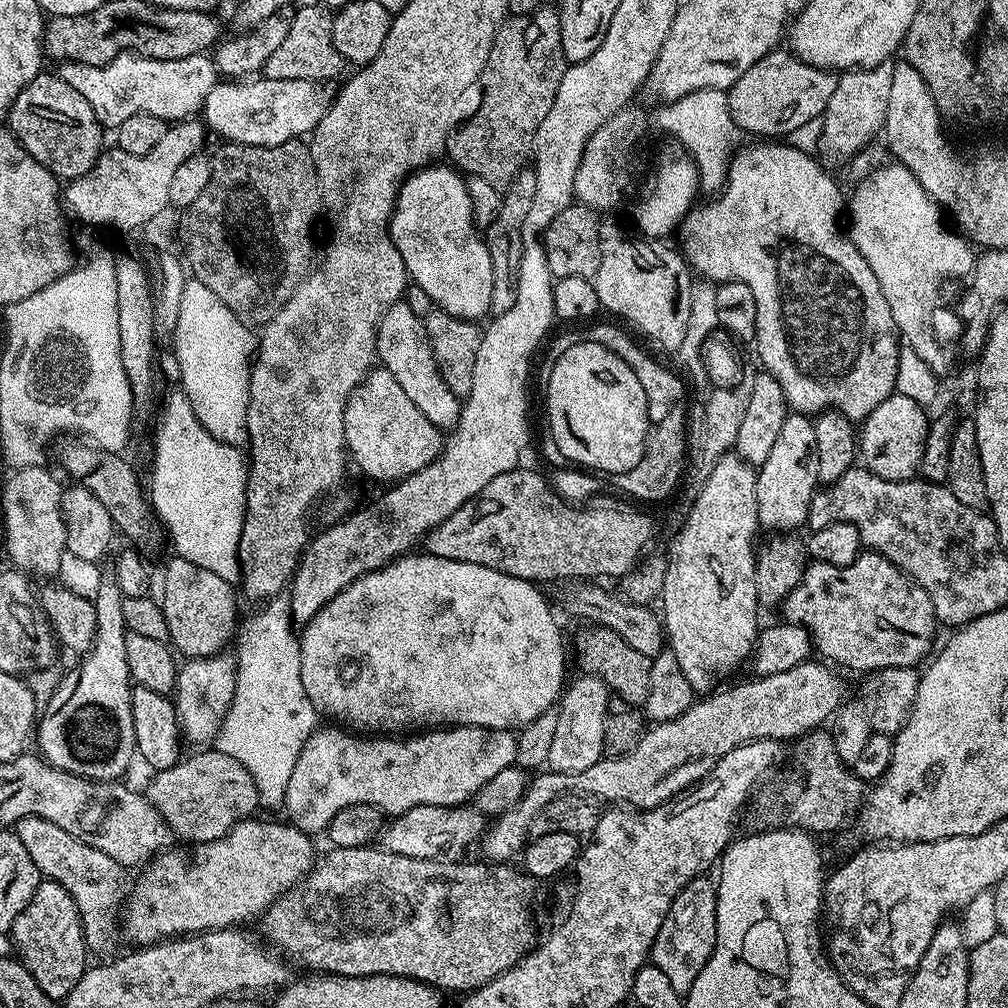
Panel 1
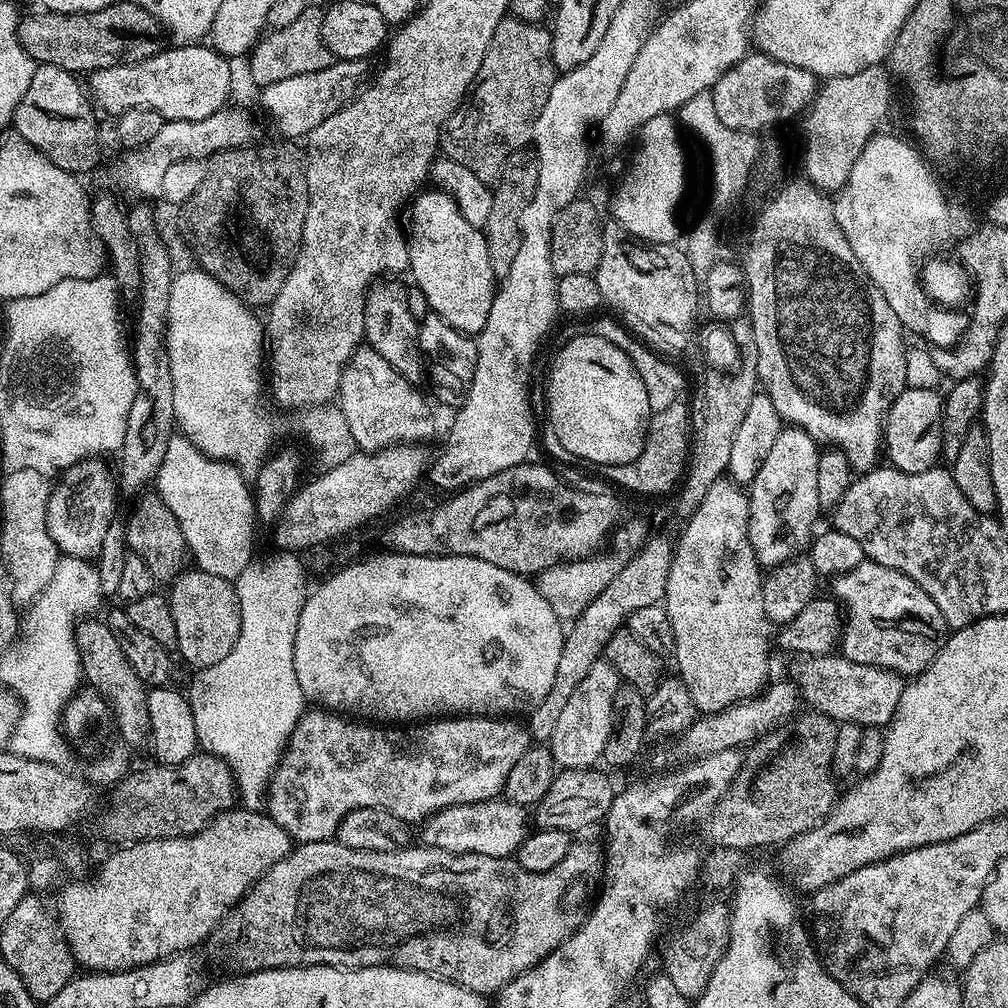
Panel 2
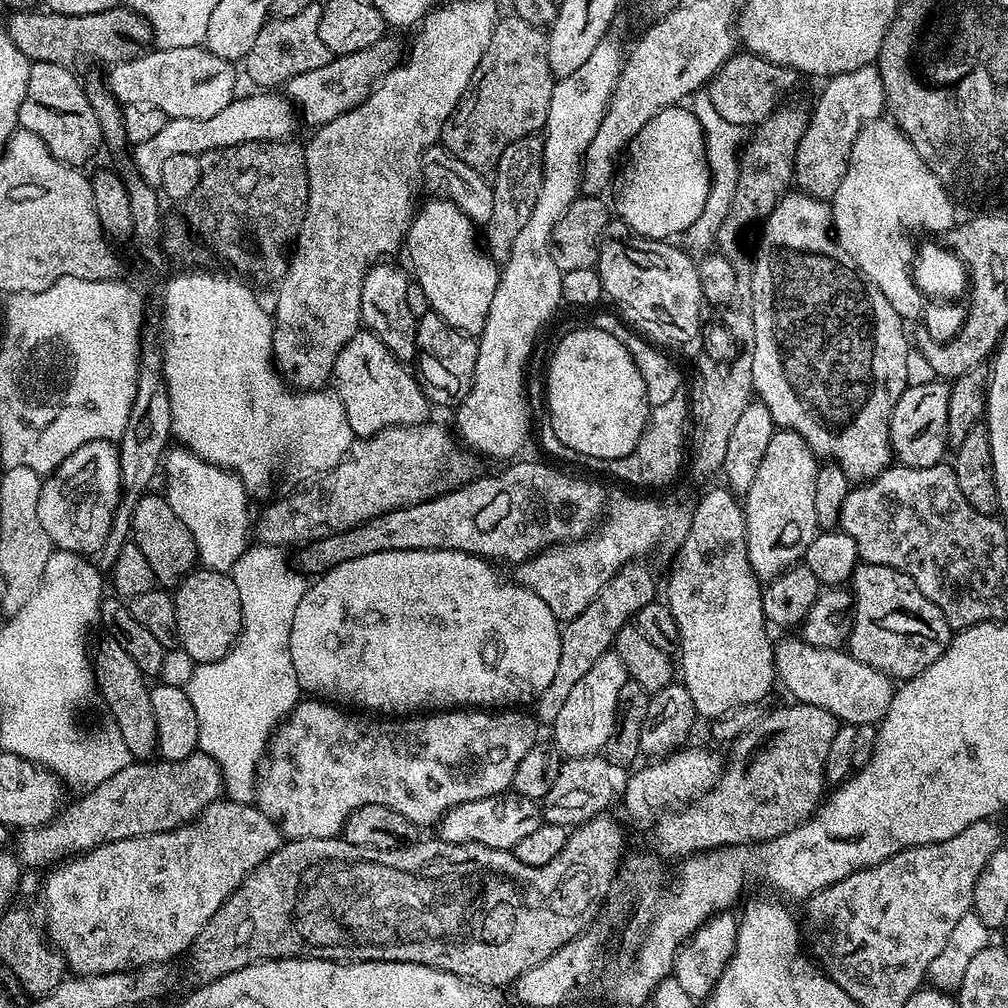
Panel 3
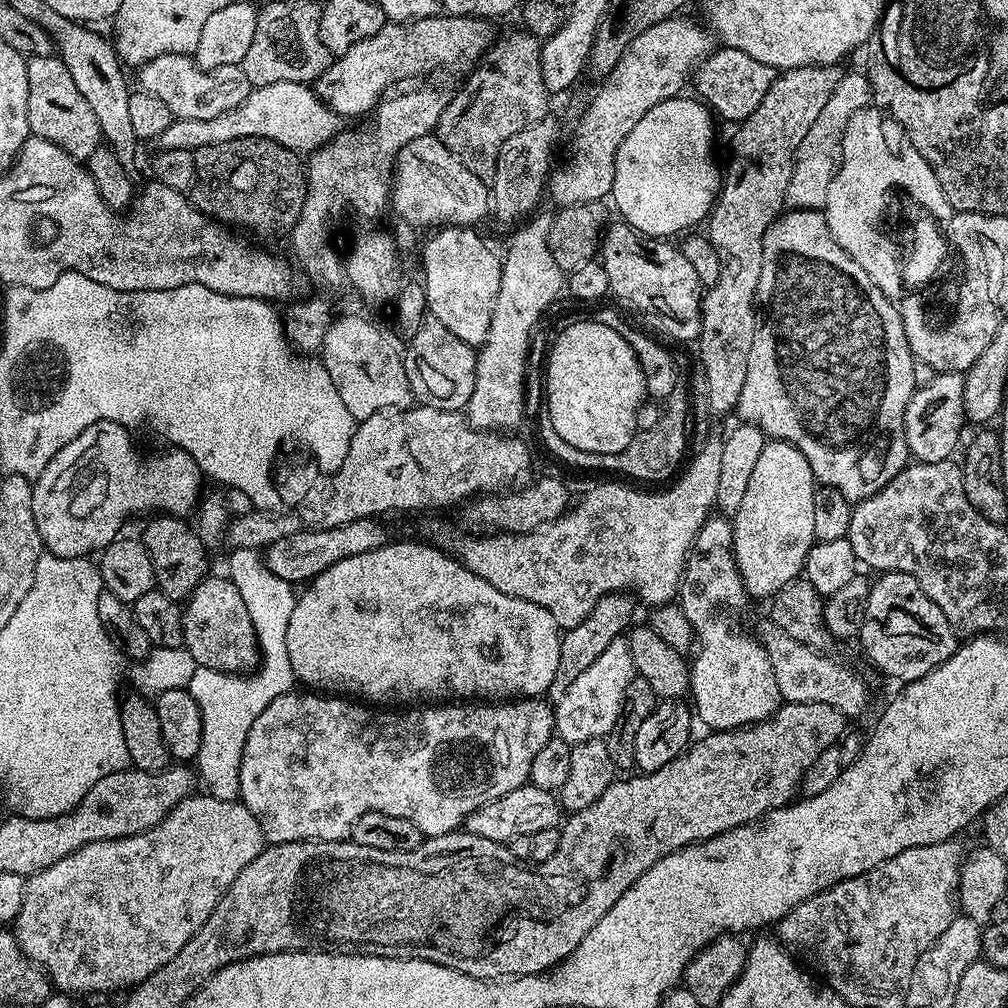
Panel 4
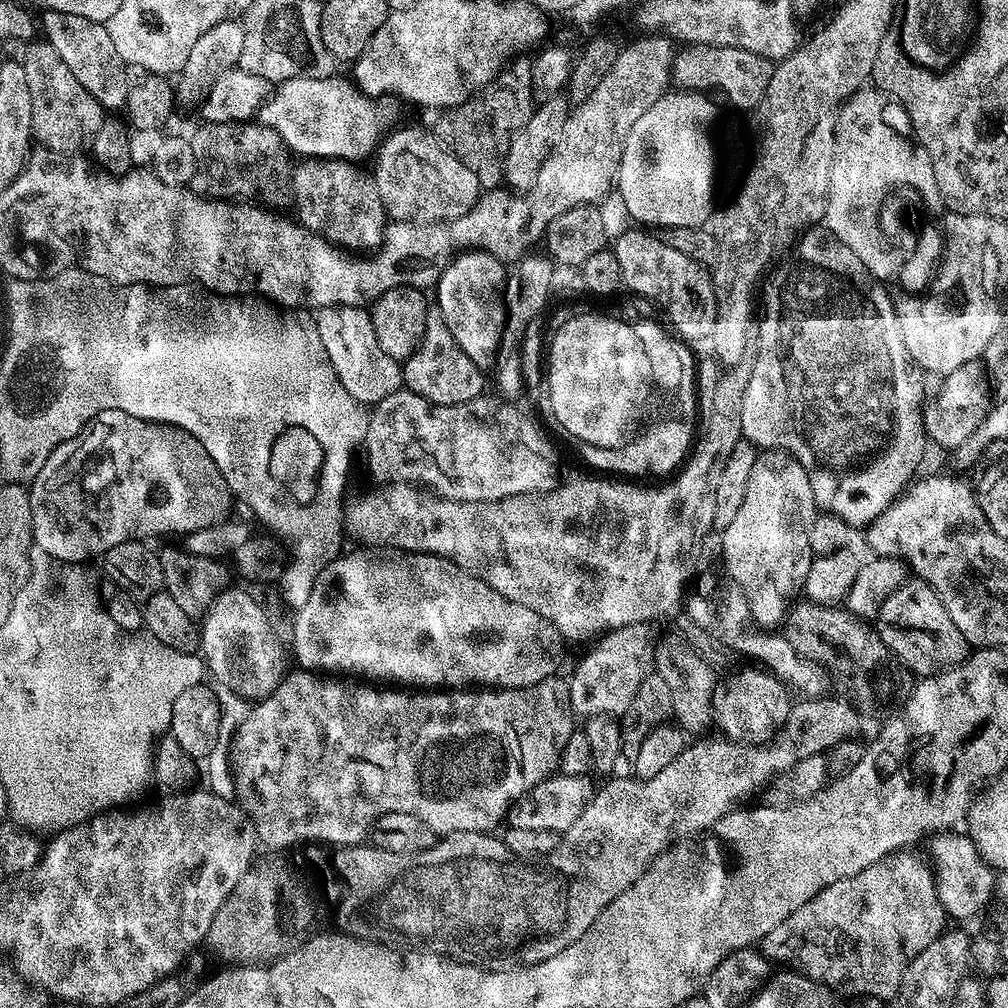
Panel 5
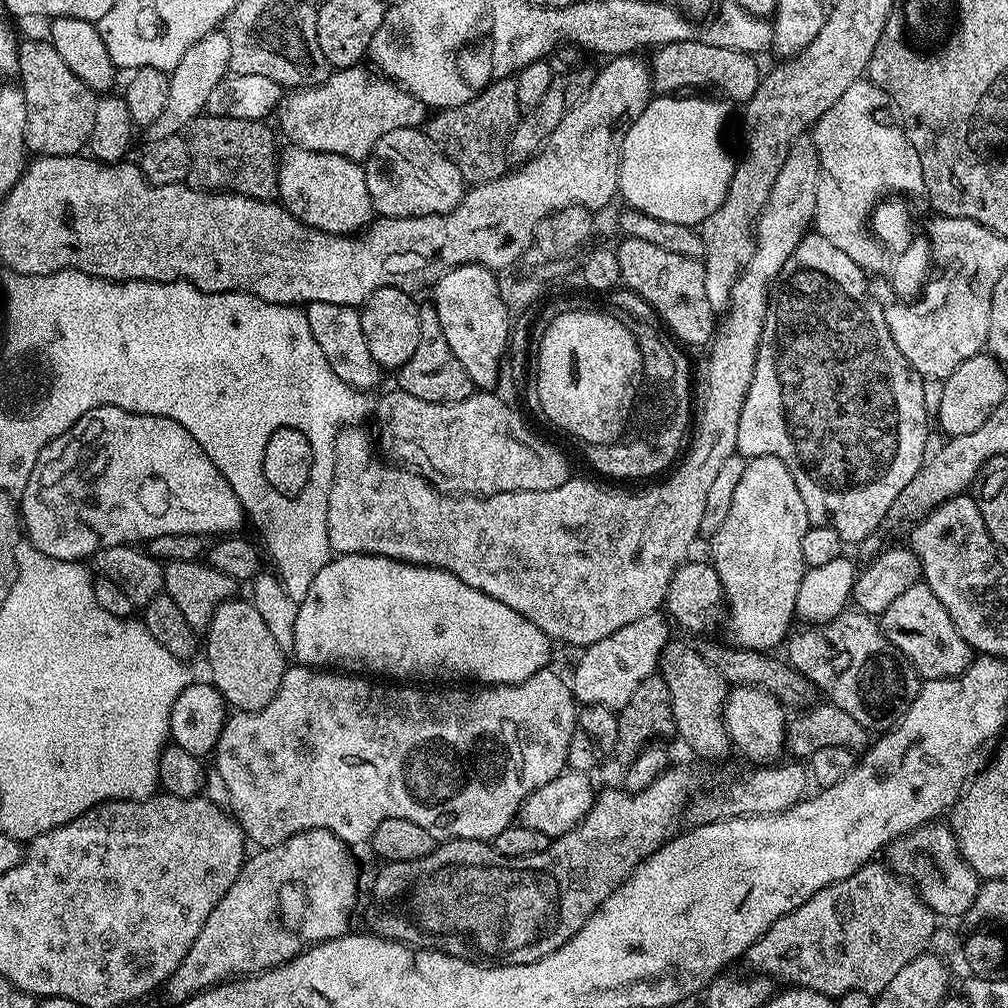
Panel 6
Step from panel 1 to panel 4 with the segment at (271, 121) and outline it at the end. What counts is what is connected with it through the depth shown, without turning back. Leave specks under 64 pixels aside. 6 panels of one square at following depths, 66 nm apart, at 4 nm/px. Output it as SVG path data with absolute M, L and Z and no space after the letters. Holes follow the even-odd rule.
M427 16L421 20L411 22L386 22L378 34L350 46L350 50L339 53L338 58L333 59L332 64L314 82L314 91L323 104L327 104L337 116L364 116L375 109L386 93L395 84L403 80L416 80L419 76L428 76L431 72L464 72L471 73L484 58L484 53L492 47L494 35L487 19L479 16Z

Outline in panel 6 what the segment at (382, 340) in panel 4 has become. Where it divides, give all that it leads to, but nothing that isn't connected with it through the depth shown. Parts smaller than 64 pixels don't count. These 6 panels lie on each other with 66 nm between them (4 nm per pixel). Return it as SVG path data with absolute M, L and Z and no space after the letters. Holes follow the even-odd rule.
M314 302L307 305L306 315L310 322L310 330L314 330L314 338L318 338L318 346L332 363L334 374L342 378L342 382L357 390L369 390L380 380L382 369L376 363L366 340L360 312L350 304L335 304L334 302Z

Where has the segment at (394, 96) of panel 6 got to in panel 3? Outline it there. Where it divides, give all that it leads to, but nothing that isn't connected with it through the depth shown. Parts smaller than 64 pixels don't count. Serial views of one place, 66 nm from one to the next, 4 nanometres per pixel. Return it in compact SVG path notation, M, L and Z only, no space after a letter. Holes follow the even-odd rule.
M260 90L255 94L257 96L241 95L232 100L226 110L218 110L218 114L213 114L211 118L169 118L166 126L162 126L162 130L158 130L158 134L154 134L150 142L135 145L134 163L137 171L146 183L156 186L162 178L162 164L174 154L200 157L203 152L238 146L251 140L278 140L287 137L287 132L292 128L293 112L289 101L283 95L273 94L268 90Z

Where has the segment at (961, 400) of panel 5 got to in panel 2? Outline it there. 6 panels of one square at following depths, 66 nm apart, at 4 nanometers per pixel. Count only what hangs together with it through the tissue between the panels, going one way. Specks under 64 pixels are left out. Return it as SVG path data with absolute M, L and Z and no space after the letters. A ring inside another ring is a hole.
M905 387L890 406L884 417L882 431L882 452L891 467L918 474L933 467L939 459L940 448L940 406L942 396L936 390Z

